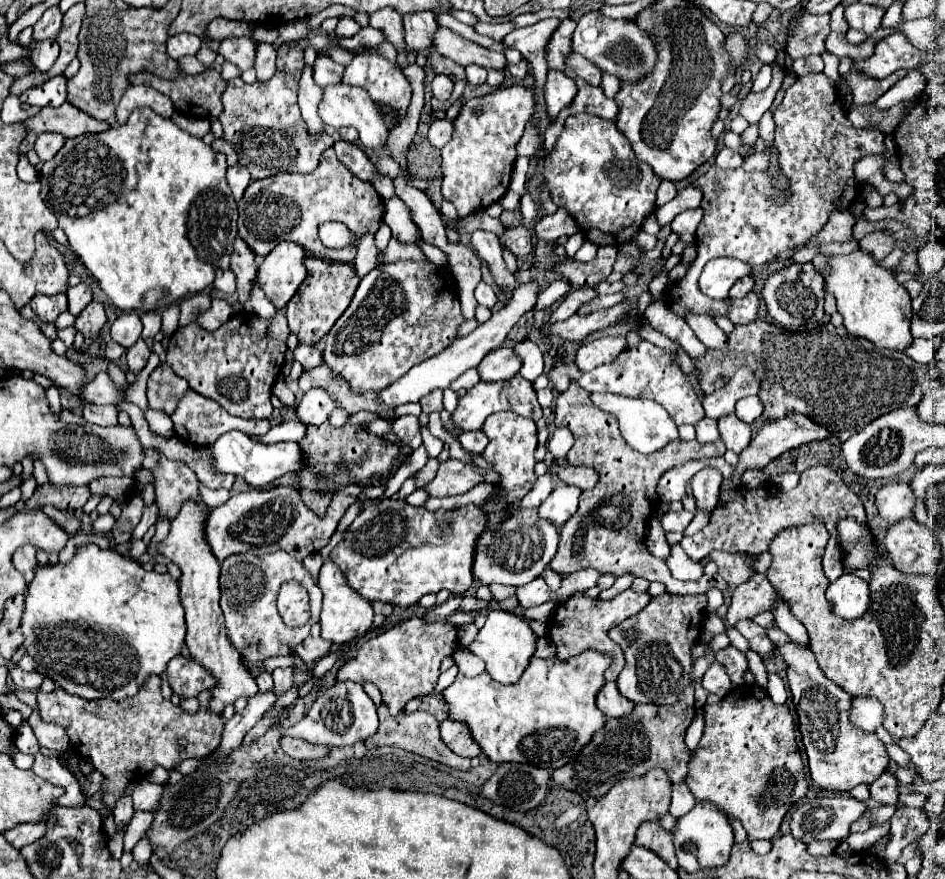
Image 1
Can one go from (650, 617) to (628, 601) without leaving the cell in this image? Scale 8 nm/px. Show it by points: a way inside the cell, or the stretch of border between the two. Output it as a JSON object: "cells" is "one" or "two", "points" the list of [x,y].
{"cells":"two","points":[[610,637],[610,629],[621,625],[622,621],[642,612],[642,609],[645,609],[646,605],[650,604],[652,597]]}

